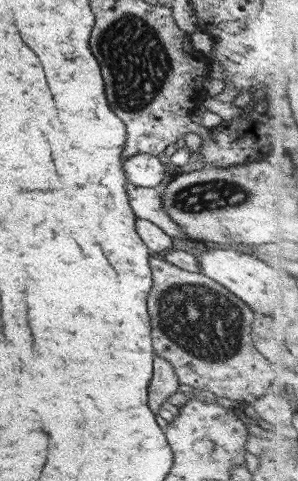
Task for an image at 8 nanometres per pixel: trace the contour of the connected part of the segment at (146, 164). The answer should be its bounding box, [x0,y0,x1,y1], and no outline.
[122,154,163,187]

